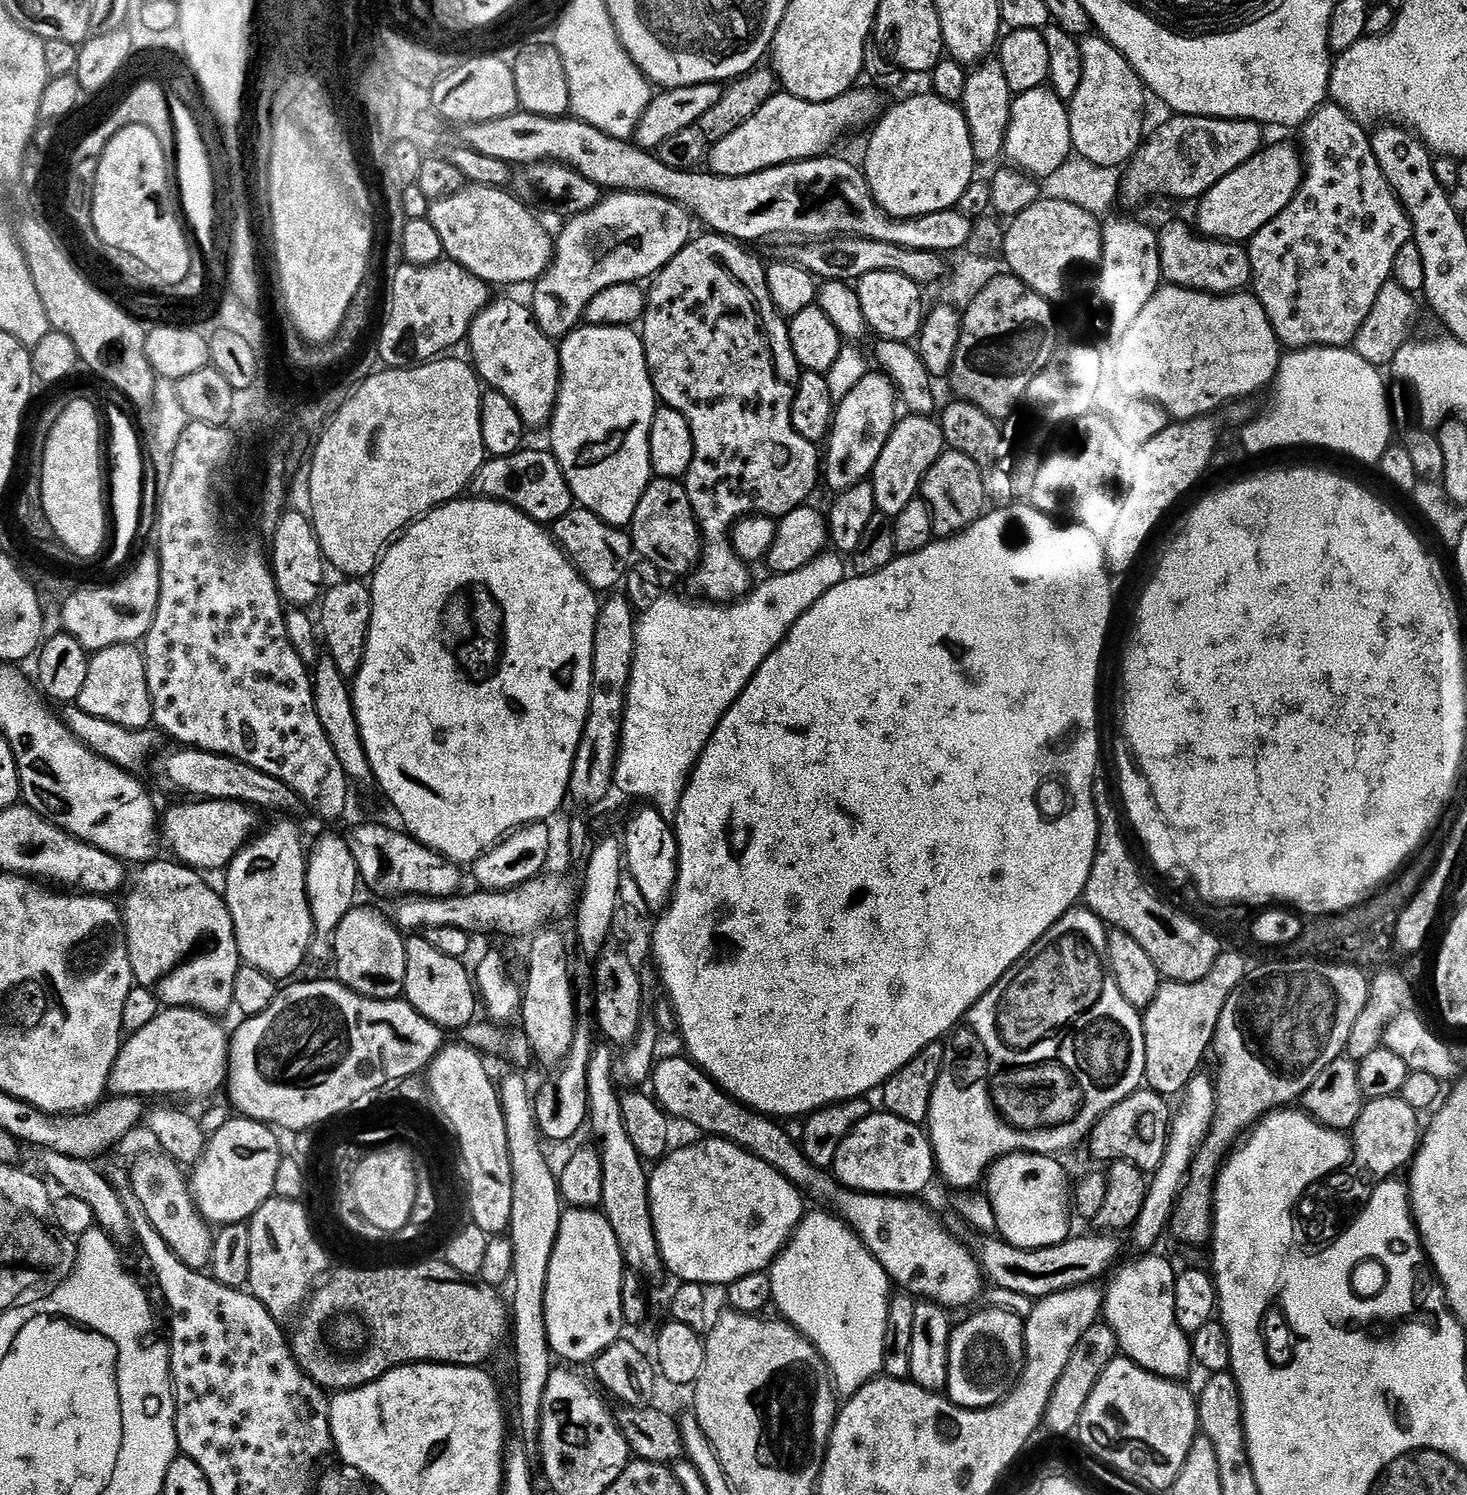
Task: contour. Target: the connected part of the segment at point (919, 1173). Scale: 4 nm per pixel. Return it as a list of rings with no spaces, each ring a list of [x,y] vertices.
[[[887,1110],[873,1111],[842,1142],[836,1155],[834,1175],[853,1192],[874,1196],[916,1198],[937,1171],[932,1141],[919,1124],[911,1124]]]

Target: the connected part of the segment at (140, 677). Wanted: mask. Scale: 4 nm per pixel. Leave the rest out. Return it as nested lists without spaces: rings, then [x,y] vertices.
[[[119,644],[101,652],[92,652],[78,708],[79,711],[120,724],[124,728],[147,729],[153,723],[152,699],[148,693],[143,651],[136,644]]]

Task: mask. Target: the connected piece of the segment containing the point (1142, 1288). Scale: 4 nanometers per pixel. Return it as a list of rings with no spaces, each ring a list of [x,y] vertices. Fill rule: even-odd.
[[[1148,1254],[1137,1264],[1132,1264],[1124,1272],[1121,1280],[1116,1280],[1112,1284],[1112,1289],[1106,1292],[1106,1320],[1111,1335],[1115,1336],[1119,1351],[1131,1363],[1139,1368],[1145,1368],[1148,1372],[1153,1372],[1155,1376],[1163,1376],[1169,1382],[1180,1382],[1180,1379],[1194,1368],[1194,1357],[1189,1333],[1186,1333],[1178,1326],[1176,1317],[1176,1277],[1177,1269],[1172,1269],[1172,1264],[1168,1260],[1163,1260],[1157,1254]]]

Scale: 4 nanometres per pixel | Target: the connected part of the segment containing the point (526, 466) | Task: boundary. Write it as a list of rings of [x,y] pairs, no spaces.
[[[521,450],[513,456],[494,456],[485,459],[476,476],[474,484],[478,490],[486,490],[486,498],[490,494],[498,494],[498,500],[504,496],[510,498],[510,504],[520,512],[537,520],[539,524],[551,526],[558,518],[572,511],[574,501],[572,491],[560,469],[560,463],[551,451],[528,452]]]

